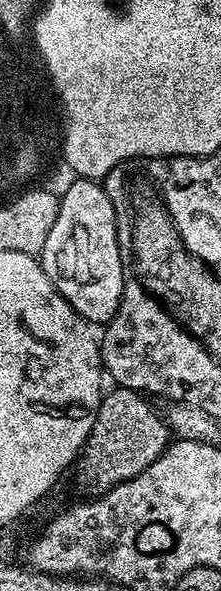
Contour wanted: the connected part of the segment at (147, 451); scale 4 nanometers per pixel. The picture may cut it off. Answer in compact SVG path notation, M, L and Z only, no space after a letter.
M114 386L113 391L106 390L101 397L101 404L95 417L95 425L87 437L85 446L81 448L79 456L79 468L81 467L81 483L85 487L90 487L90 492L104 493L110 491L115 485L123 481L131 481L143 473L169 446L171 442L171 432L168 423L152 407L150 400L140 391L132 391L126 387Z

